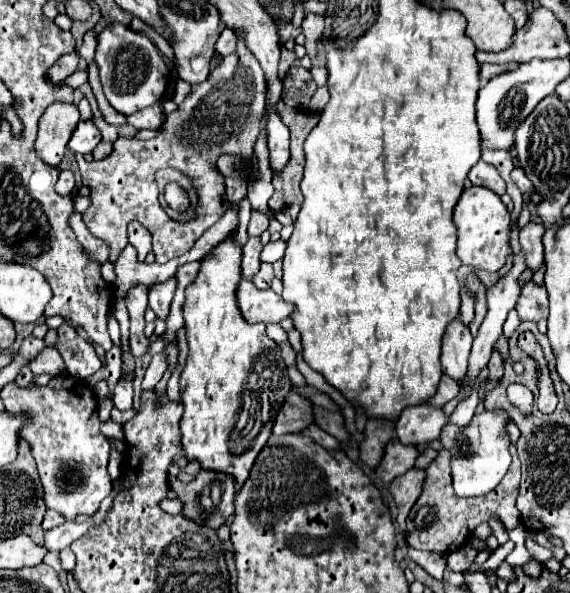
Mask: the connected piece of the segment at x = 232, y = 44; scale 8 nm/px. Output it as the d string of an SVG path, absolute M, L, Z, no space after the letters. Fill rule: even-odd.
M225 28L225 32L219 36L219 40L217 40L217 44L215 44L215 50L217 50L221 56L229 56L236 50L237 37L233 34L233 30ZM225 32L229 32L229 34L225 34Z

